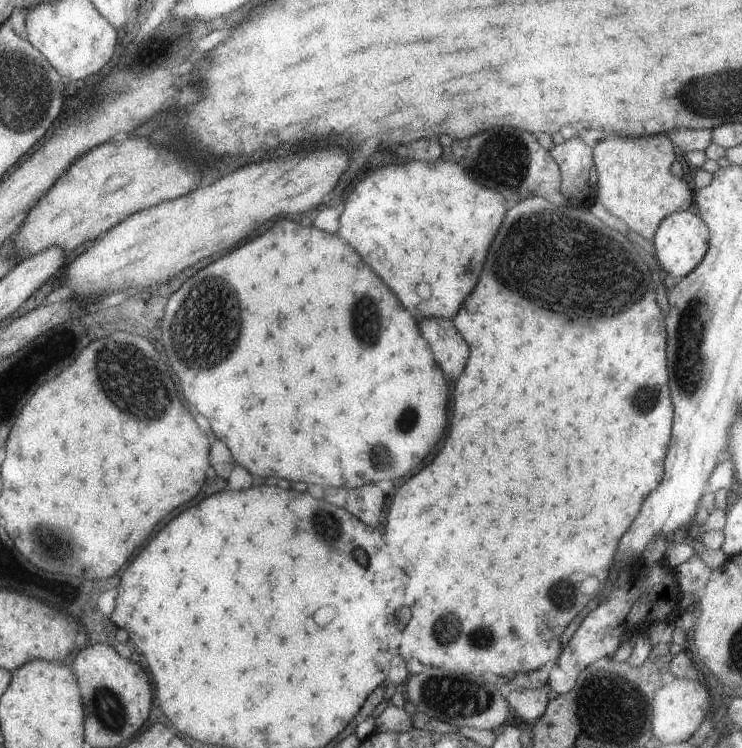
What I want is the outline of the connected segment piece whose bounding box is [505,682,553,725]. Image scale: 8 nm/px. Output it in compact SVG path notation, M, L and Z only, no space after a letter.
M549 682L541 689L519 689L511 691L506 700L522 720L534 724L545 712L550 701L548 694L553 688Z

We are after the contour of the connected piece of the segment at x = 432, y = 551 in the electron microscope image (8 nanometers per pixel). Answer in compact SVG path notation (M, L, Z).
M498 232L496 240L492 242L492 248L488 252L488 260L486 260L486 266L482 270L482 276L480 276L480 282L478 286L474 288L474 292L470 296L466 297L466 302L462 302L458 314L454 316L455 327L460 330L460 334L464 336L464 340L468 342L470 346L470 360L468 360L468 366L466 370L462 372L462 376L458 378L456 382L456 390L454 390L454 416L452 416L452 424L450 424L450 432L448 432L448 438L446 438L446 448L442 448L442 452L438 454L436 462L432 460L428 466L424 466L418 474L414 474L410 480L406 480L399 490L393 492L393 503L388 514L388 520L386 520L386 530L388 530L388 536L384 536L388 548L390 548L390 556L392 556L392 566L398 568L398 594L402 594L402 606L398 608L400 612L406 612L406 628L402 630L402 646L400 646L400 652L408 658L418 658L422 664L428 664L428 666L435 666L441 669L451 670L452 672L462 672L475 675L483 675L486 677L494 678L494 676L507 676L512 674L518 674L519 672L532 672L539 668L550 667L559 659L560 653L560 636L564 632L565 628L574 620L574 617L578 615L583 608L594 600L597 594L602 593L604 586L610 576L611 568L615 562L615 554L617 552L617 544L620 537L632 526L636 515L641 509L644 499L659 485L659 482L663 479L665 471L664 463L666 460L666 450L670 446L670 432L672 432L672 416L674 416L674 408L672 408L672 400L670 400L670 388L668 388L668 359L666 350L666 340L668 340L667 326L665 323L665 315L659 302L657 301L656 294L652 290L652 286L648 286L648 290L642 292L642 296L634 296L636 298L632 304L626 304L622 312L618 314L612 314L612 316L598 316L598 318L592 318L592 320L568 320L564 314L556 314L552 310L546 310L542 306L538 306L536 302L524 298L520 292L516 292L514 288L510 288L508 284L504 284L498 276L498 270L500 268L500 262L498 260L510 260L510 252L530 252L530 244L526 244L526 240L522 240L524 236L522 234L516 234L516 232Z

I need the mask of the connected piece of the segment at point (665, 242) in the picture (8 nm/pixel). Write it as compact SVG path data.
M690 210L669 214L658 225L653 243L656 249L655 264L676 278L685 277L704 258L709 247L709 228L701 216Z

